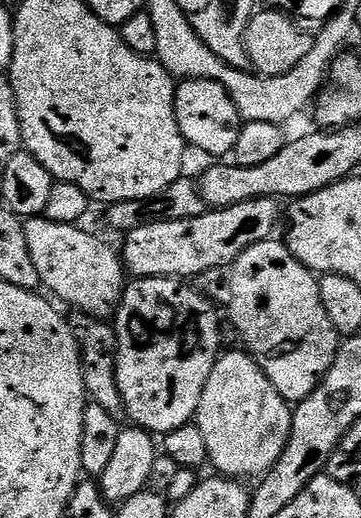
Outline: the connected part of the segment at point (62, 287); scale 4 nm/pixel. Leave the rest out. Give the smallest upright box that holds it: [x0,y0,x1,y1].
[24,217,123,317]

